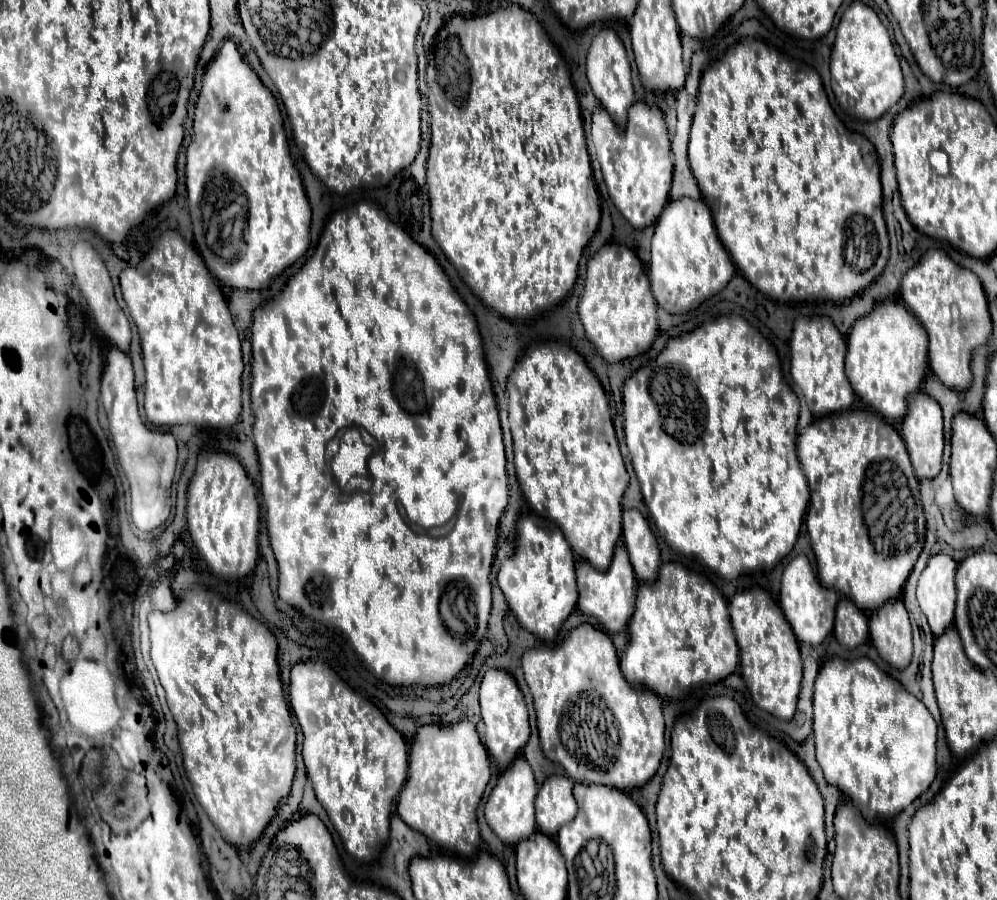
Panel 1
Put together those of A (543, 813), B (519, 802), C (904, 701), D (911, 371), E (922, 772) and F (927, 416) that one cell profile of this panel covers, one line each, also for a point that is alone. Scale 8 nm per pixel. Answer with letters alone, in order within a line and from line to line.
A
B
C E
D
F

